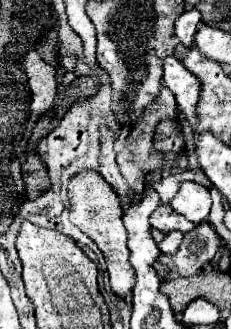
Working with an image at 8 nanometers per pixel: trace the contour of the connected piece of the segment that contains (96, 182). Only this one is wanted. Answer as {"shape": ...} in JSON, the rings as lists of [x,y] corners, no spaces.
{"shape":[[[88,169],[70,179],[68,195],[70,195],[70,221],[82,233],[86,233],[102,251],[106,269],[108,269],[108,277],[110,277],[112,293],[120,299],[130,297],[132,289],[136,285],[136,273],[128,261],[128,257],[130,257],[130,249],[126,245],[128,233],[122,225],[122,207],[120,207],[120,199],[116,197],[114,189],[104,181],[104,177],[100,173]]]}

